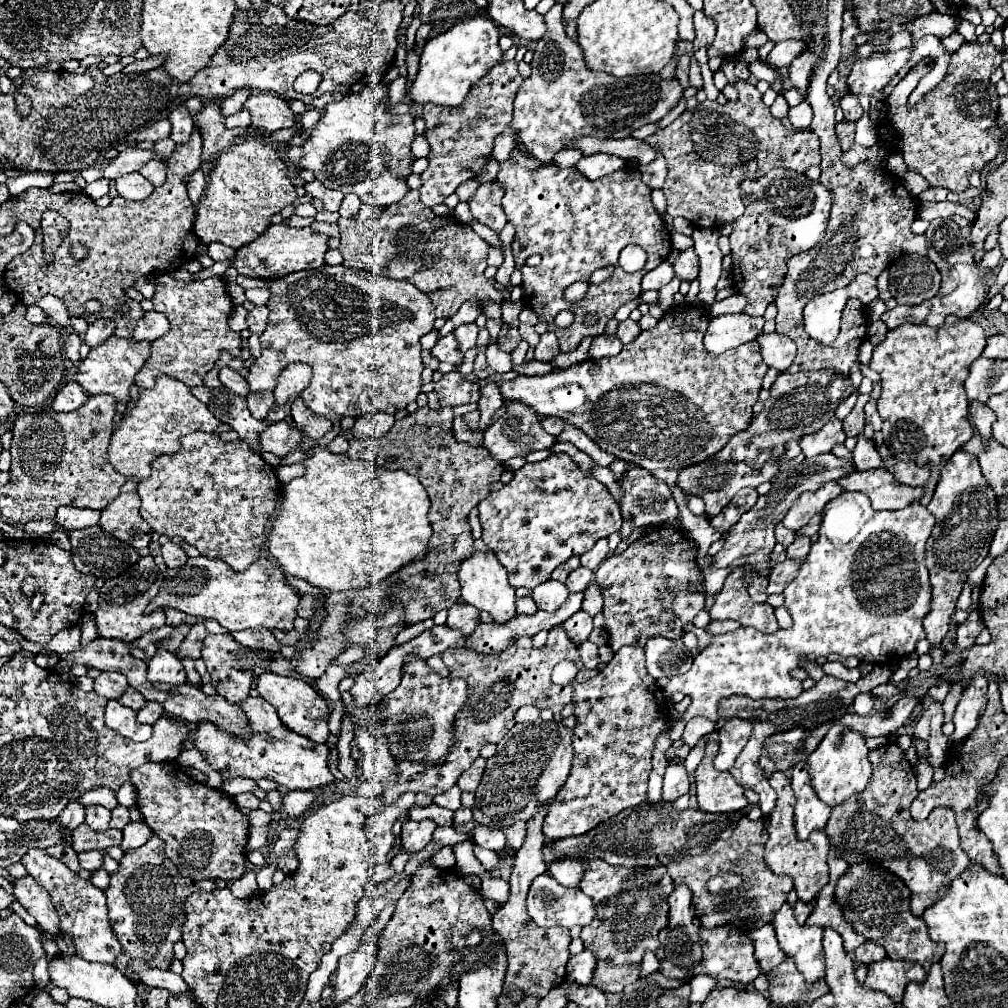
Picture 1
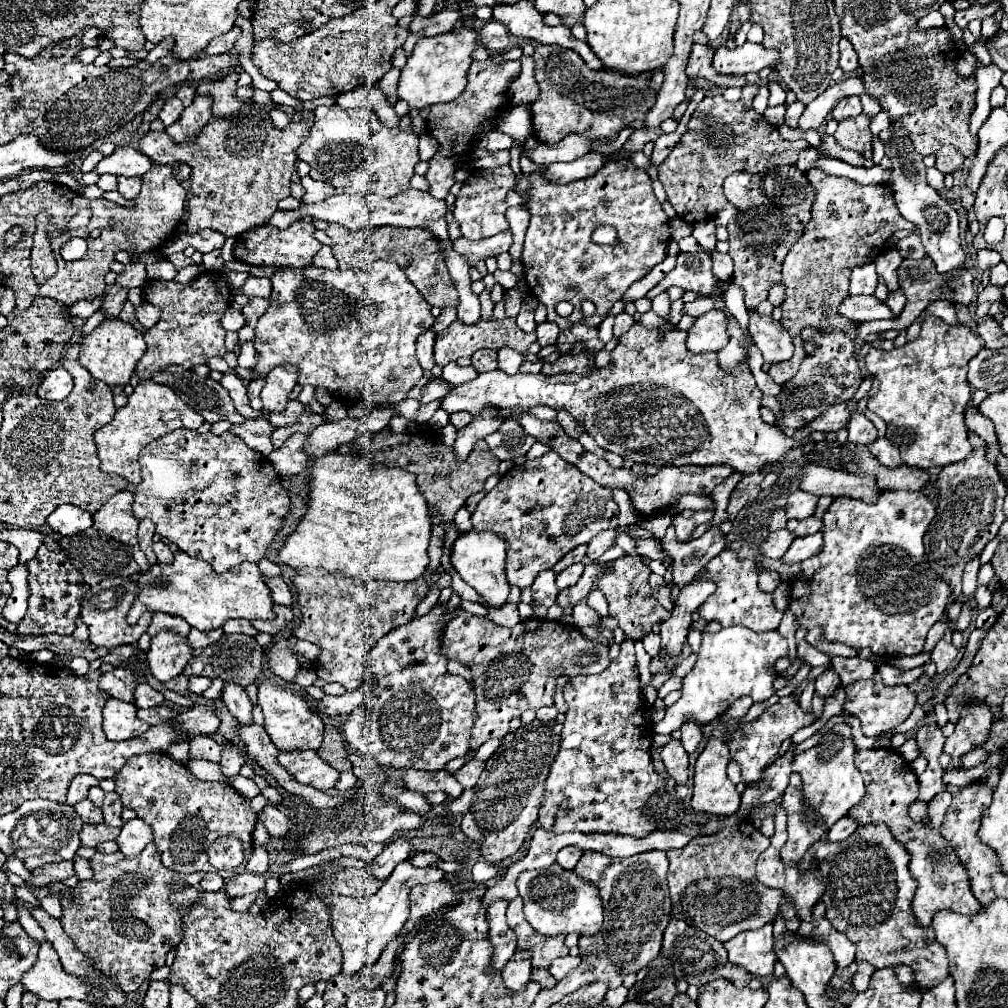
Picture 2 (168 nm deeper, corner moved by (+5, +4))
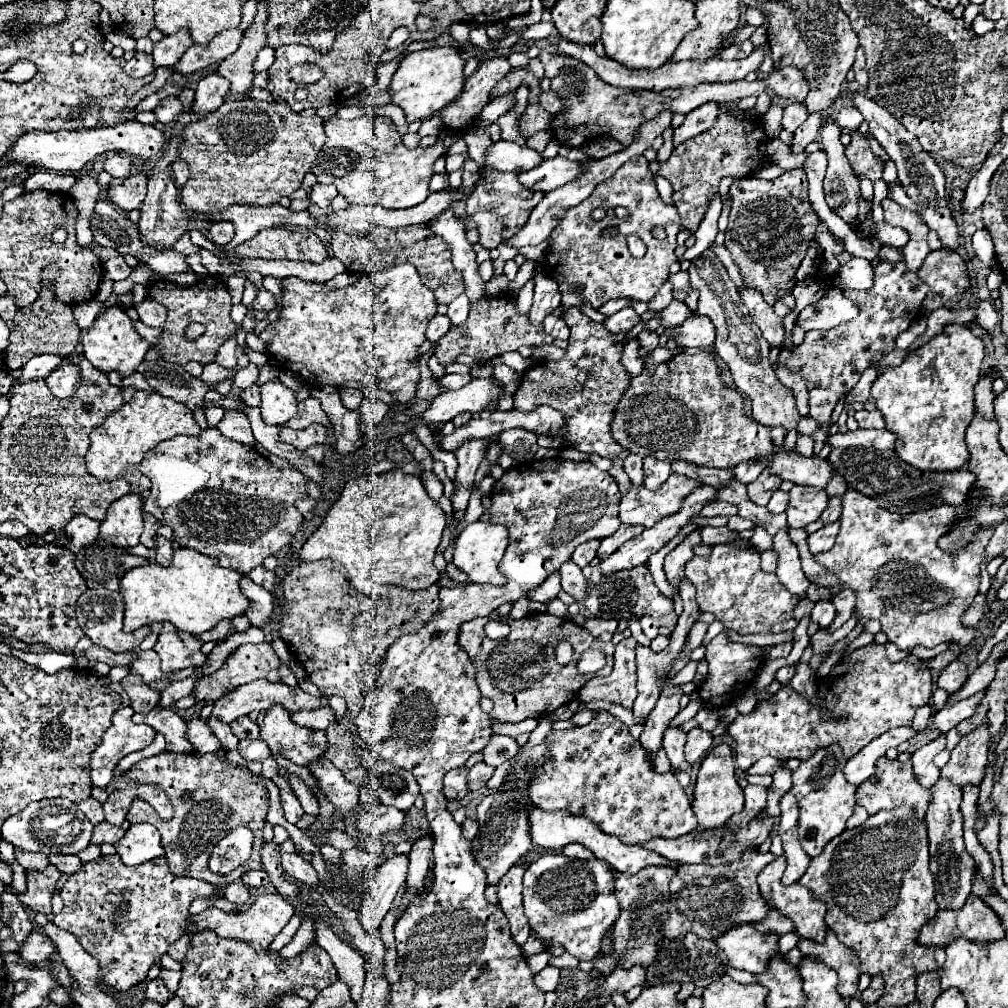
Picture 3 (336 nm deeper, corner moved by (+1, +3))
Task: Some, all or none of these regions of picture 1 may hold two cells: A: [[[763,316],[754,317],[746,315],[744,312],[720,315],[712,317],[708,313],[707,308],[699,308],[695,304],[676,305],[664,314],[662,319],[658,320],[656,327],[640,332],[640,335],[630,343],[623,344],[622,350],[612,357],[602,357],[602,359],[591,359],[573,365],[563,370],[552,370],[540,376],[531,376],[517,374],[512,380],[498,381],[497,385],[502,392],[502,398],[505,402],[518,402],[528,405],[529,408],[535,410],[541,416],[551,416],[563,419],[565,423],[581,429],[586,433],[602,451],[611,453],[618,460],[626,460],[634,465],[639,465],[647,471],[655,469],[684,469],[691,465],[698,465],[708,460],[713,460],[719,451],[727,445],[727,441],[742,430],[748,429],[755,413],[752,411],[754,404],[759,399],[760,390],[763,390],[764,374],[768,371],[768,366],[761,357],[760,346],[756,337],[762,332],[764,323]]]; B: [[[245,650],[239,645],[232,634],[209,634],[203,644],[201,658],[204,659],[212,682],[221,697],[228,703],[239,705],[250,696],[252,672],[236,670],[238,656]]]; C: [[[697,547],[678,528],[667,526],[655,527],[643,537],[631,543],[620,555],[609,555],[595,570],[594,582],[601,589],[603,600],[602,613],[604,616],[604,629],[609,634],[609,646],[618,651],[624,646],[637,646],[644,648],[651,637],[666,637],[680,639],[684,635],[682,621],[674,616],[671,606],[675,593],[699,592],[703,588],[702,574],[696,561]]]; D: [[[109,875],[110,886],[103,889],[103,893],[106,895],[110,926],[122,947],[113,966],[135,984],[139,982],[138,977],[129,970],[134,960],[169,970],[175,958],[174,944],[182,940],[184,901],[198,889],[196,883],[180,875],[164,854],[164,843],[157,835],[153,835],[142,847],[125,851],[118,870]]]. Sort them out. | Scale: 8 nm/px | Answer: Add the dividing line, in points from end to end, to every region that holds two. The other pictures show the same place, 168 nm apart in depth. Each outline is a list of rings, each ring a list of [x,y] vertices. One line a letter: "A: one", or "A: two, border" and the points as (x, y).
A: two, border (710, 318), (703, 332), (702, 343), (712, 354), (720, 354), (739, 344), (755, 340)
B: one
C: one
D: one

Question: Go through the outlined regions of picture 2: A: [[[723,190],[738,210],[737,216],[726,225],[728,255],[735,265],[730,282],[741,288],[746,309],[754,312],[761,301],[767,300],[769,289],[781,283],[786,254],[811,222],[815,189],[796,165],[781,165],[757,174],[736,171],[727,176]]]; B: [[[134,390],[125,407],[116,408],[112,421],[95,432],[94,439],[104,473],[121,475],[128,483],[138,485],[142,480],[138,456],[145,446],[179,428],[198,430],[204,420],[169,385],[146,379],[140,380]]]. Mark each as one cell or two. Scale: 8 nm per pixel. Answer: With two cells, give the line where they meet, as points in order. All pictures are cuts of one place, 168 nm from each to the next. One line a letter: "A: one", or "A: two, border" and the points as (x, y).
A: one
B: one

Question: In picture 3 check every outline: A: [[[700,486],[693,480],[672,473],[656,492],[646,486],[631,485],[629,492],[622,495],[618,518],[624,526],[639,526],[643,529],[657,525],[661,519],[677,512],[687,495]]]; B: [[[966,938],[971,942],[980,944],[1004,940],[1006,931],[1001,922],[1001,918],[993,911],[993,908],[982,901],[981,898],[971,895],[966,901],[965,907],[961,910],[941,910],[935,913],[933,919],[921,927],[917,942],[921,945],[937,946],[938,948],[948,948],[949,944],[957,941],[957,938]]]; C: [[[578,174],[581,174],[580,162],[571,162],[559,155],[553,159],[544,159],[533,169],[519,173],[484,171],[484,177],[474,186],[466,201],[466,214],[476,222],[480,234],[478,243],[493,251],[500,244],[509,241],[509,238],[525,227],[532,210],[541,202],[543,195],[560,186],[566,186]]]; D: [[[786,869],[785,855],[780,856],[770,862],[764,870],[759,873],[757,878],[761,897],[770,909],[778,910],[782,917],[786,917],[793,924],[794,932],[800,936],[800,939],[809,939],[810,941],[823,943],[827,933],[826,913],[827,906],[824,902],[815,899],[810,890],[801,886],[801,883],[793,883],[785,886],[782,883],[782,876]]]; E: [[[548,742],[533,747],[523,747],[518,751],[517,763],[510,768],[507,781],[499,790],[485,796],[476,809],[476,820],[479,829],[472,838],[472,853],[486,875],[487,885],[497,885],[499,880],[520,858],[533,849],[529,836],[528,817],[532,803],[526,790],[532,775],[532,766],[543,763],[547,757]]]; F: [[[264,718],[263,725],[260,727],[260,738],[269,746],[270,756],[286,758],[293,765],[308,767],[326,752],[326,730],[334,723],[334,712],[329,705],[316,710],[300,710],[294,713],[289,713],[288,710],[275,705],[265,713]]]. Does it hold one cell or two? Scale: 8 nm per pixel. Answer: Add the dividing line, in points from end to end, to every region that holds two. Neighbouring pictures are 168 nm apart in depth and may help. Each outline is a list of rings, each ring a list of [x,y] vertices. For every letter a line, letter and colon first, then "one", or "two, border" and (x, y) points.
A: one
B: one
C: two, border (518, 173), (517, 179), (522, 185), (531, 190), (538, 190), (543, 194)
D: one
E: one
F: two, border (291, 713), (290, 719), (298, 726), (301, 725), (308, 729), (325, 731)

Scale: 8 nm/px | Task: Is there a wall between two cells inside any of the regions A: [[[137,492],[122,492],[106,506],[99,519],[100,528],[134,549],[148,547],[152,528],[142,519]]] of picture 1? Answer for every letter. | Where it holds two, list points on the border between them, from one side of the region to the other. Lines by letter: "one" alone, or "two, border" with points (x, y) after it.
A: one

